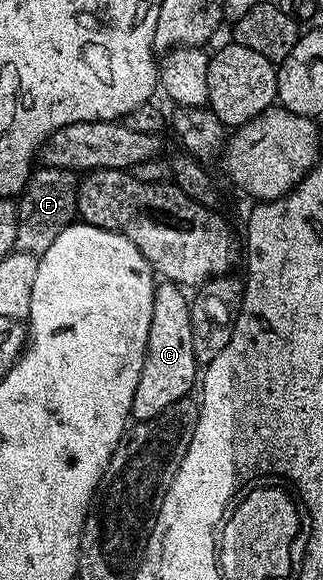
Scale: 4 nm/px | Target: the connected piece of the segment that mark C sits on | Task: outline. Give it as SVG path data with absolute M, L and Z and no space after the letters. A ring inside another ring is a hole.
M157 282L154 293L154 317L150 317L150 337L146 341L146 353L142 373L138 377L138 389L134 393L131 418L136 421L158 417L174 406L179 399L189 398L188 391L197 386L198 357L194 353L192 336L192 305L185 288L178 283Z

